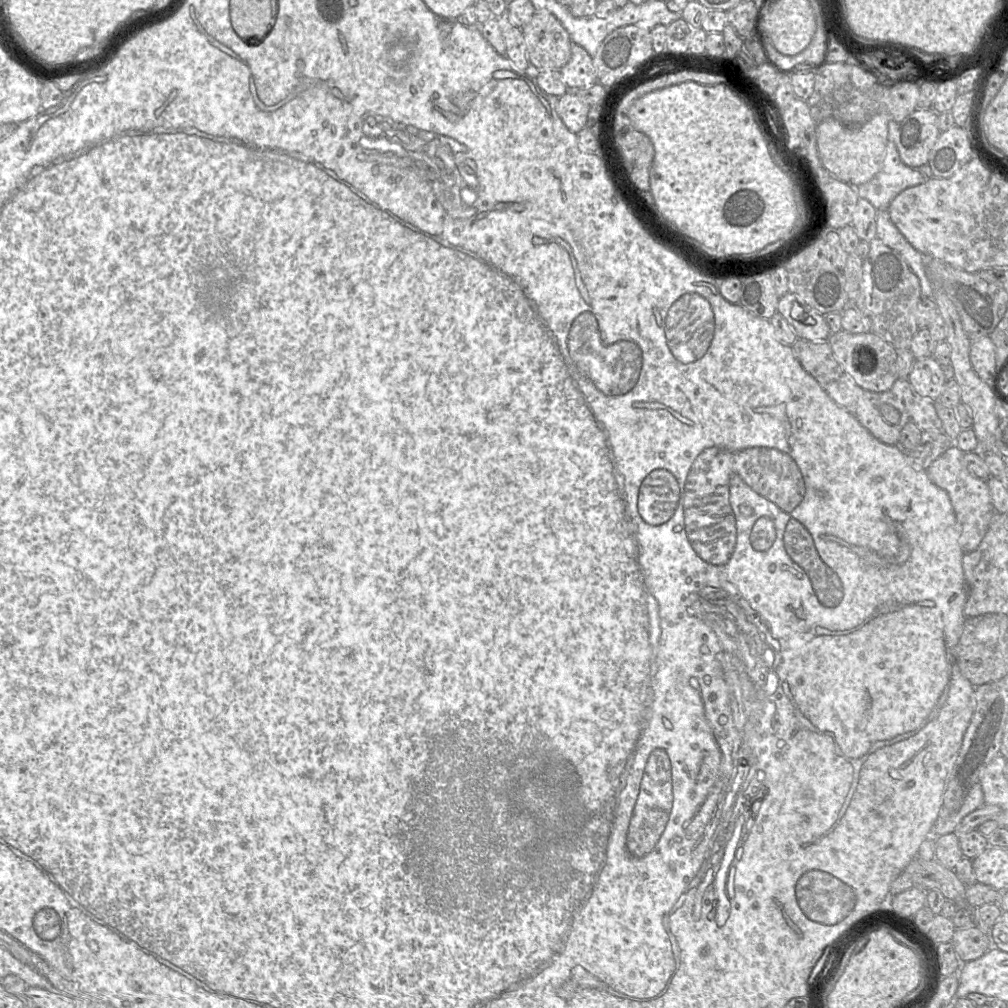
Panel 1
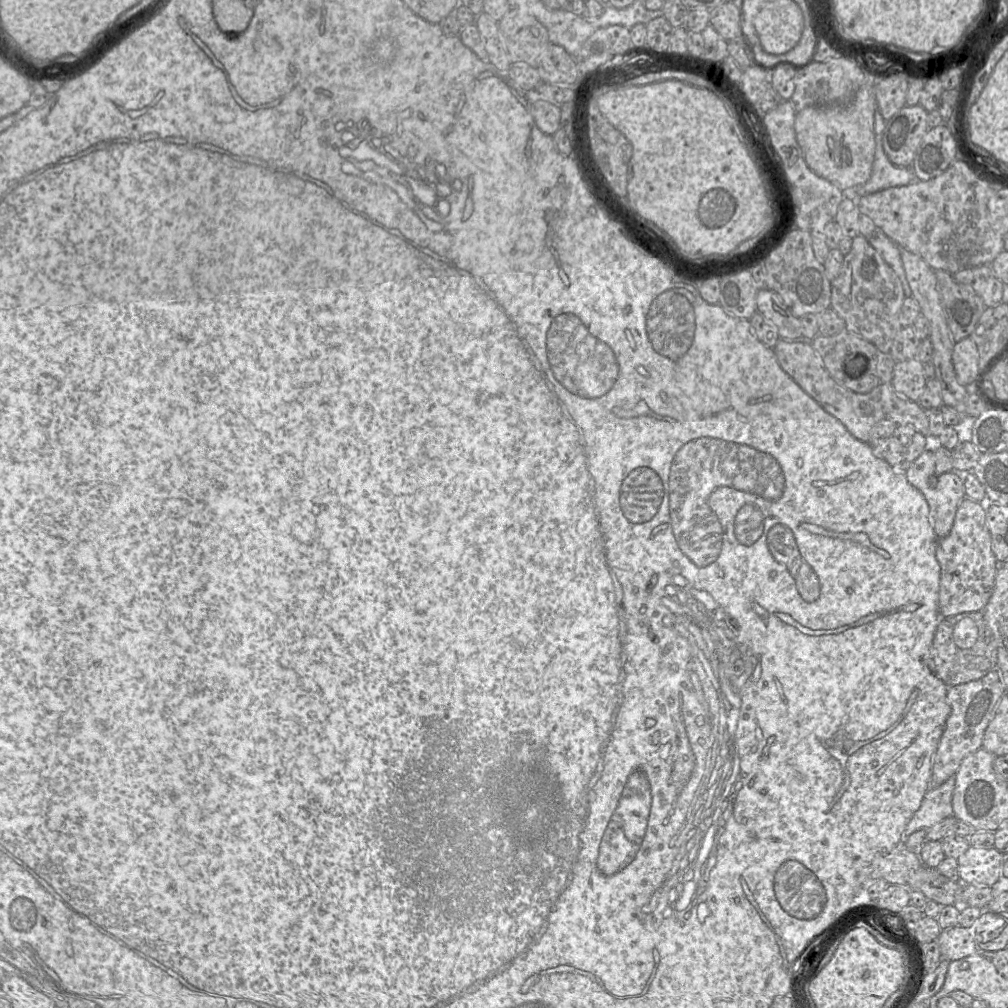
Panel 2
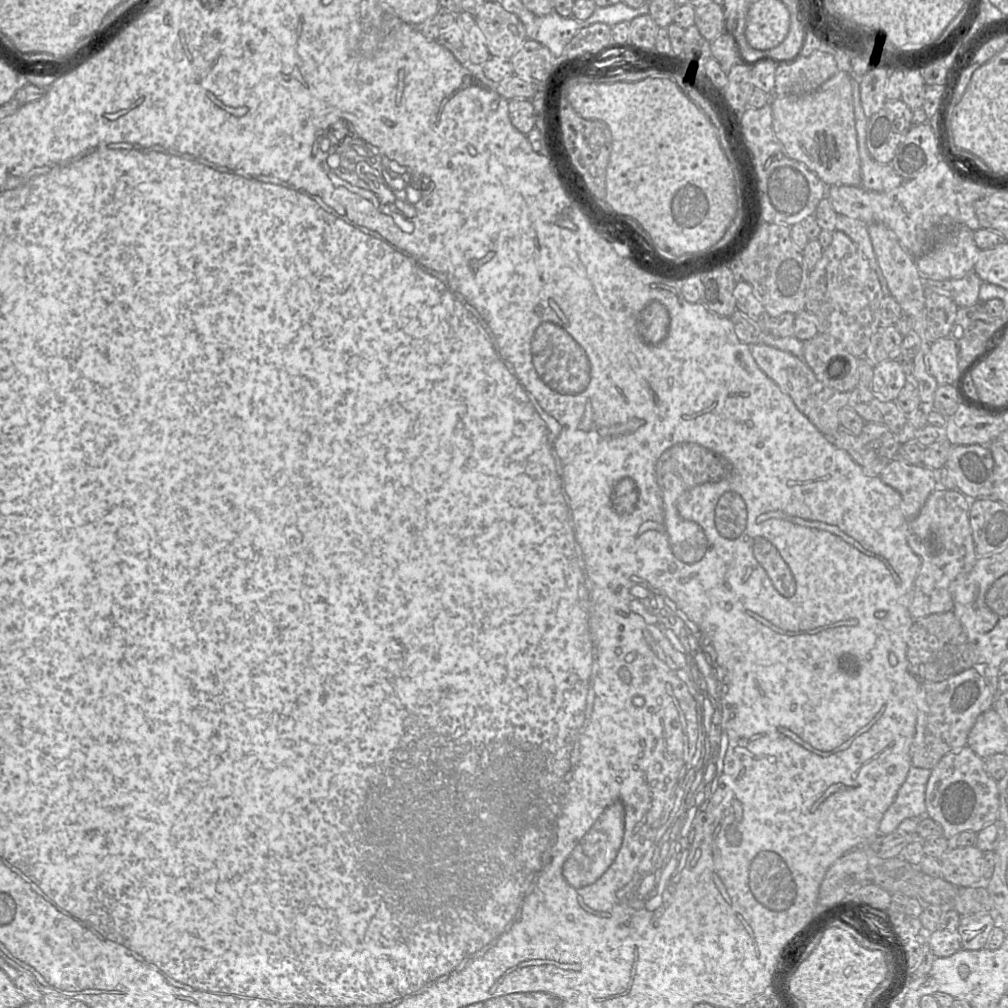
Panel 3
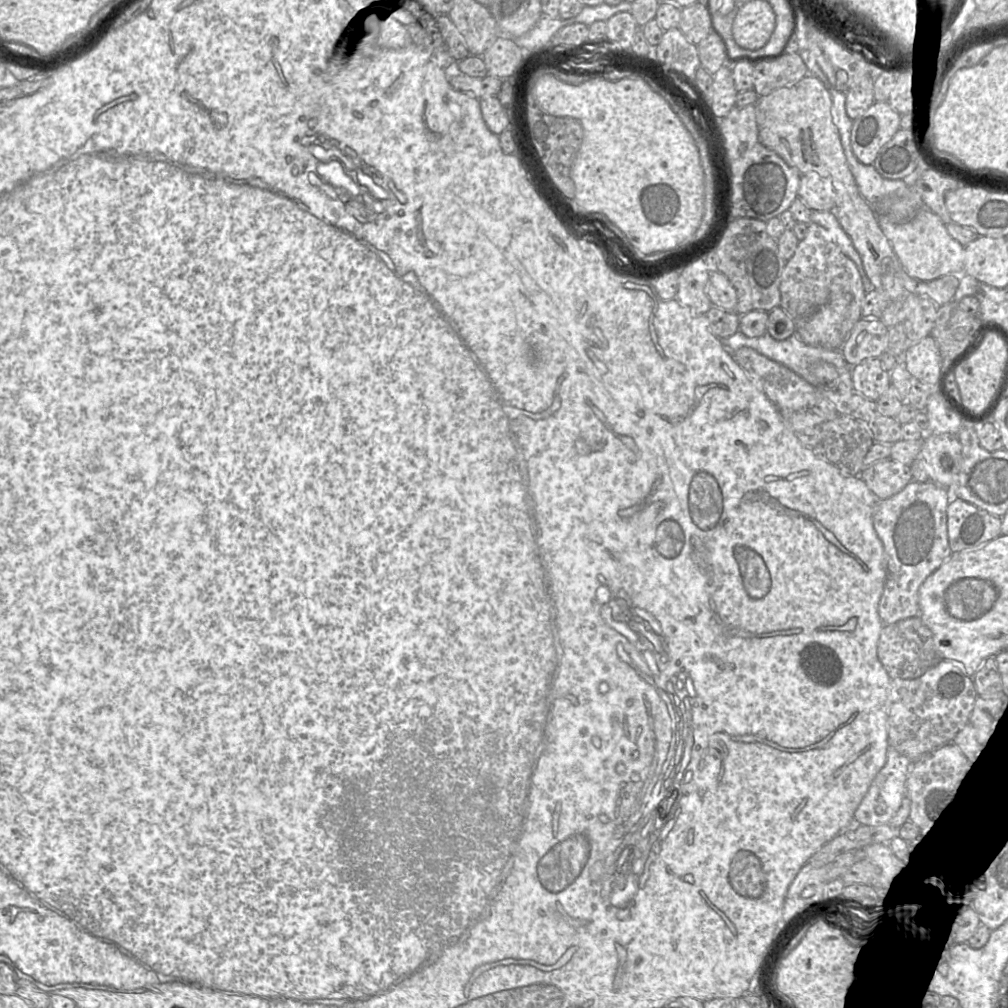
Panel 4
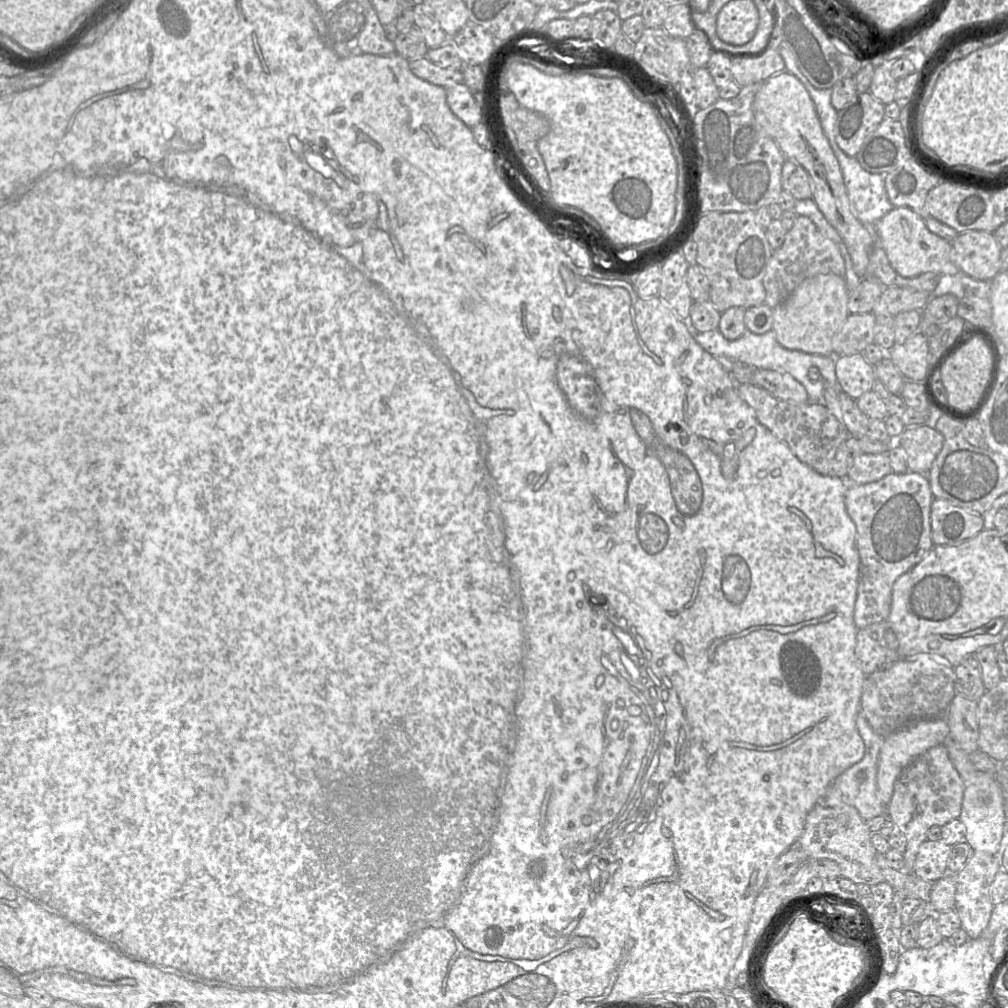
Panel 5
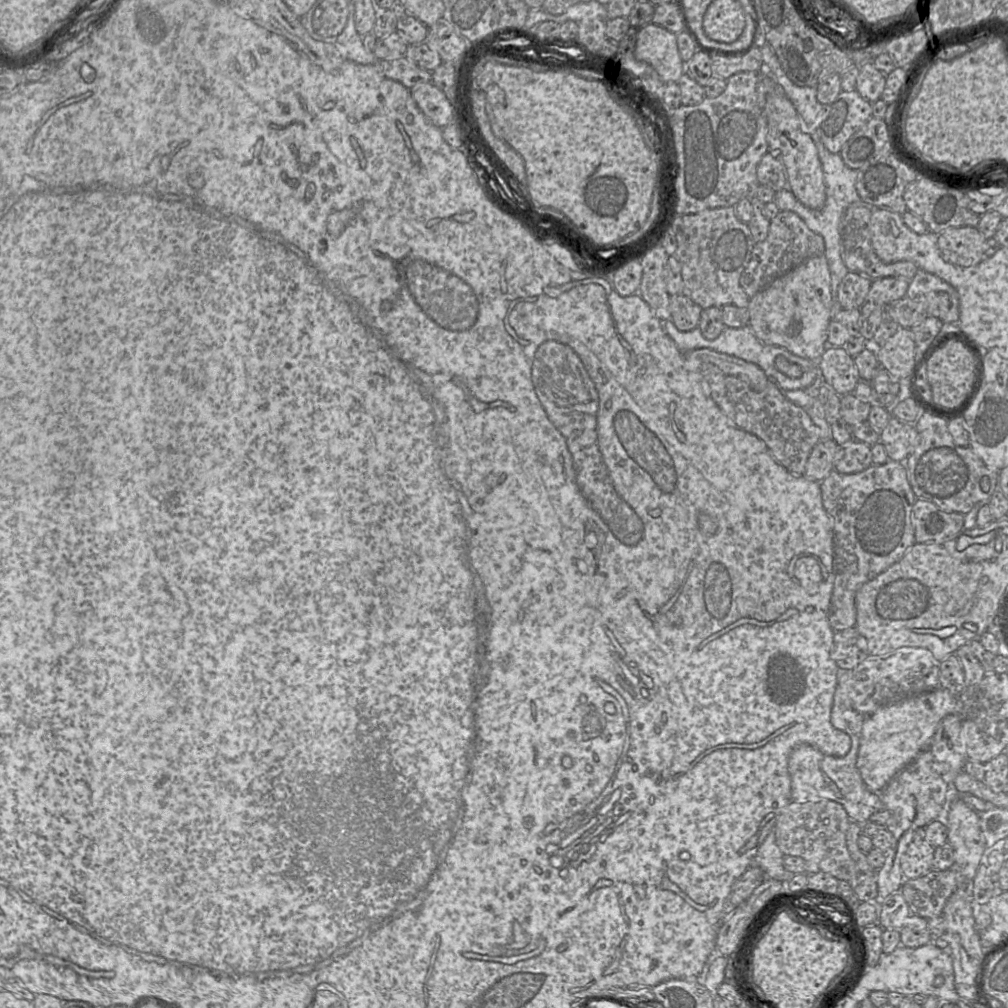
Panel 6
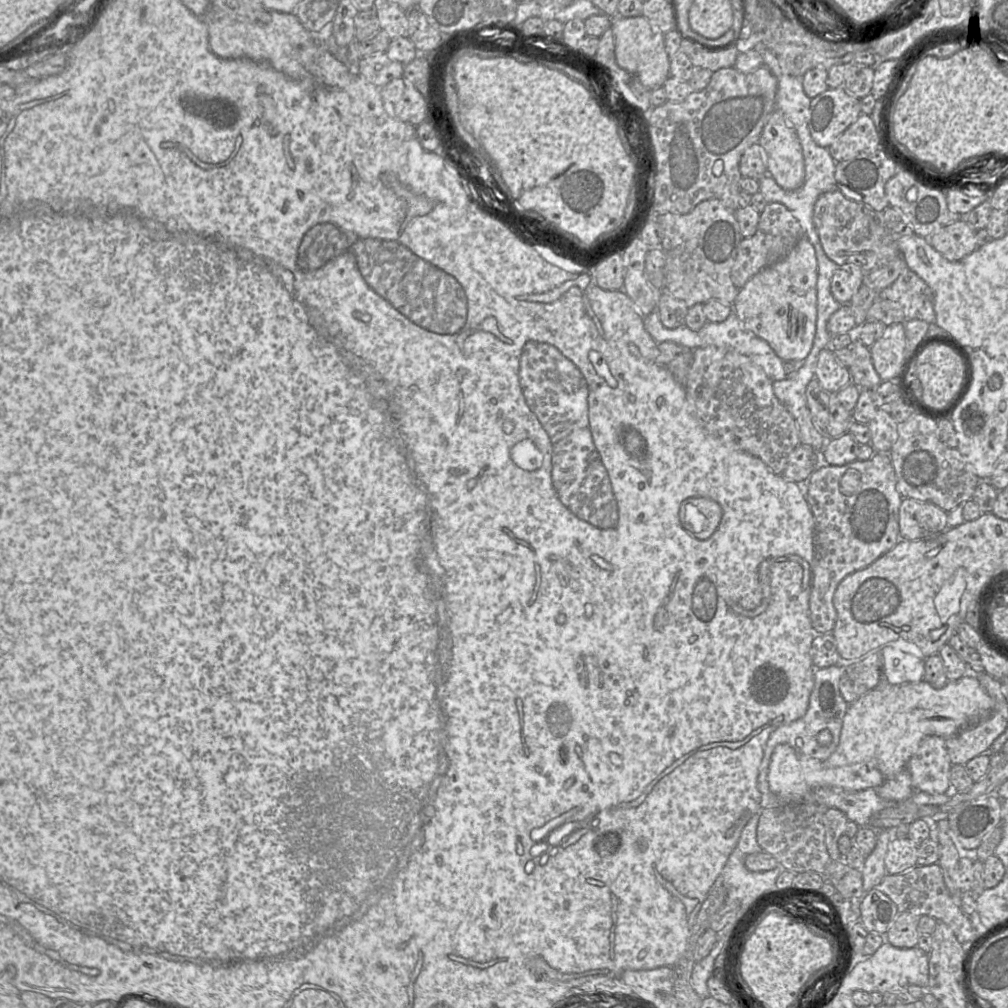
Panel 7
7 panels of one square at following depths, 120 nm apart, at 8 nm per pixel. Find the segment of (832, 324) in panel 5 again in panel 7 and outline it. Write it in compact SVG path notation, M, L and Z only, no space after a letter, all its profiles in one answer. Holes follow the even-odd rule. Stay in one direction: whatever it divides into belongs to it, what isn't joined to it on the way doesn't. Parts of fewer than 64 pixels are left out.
M803 238L786 257L764 268L749 279L739 290L732 304L733 313L757 337L767 342L784 362L804 361L812 349L817 320L817 269L814 246L806 238Z

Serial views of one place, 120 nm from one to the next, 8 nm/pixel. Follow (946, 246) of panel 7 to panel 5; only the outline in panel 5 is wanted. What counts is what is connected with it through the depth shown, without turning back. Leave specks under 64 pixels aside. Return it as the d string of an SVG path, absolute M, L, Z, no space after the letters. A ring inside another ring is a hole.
M967 231L951 241L953 261L959 271L971 278L991 281L1001 272L1001 251L993 233Z

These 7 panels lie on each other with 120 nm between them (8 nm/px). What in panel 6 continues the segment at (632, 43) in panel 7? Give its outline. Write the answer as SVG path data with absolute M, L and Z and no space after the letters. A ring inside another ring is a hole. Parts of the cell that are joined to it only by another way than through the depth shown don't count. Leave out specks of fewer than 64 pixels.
M654 23L635 30L634 56L651 65L664 81L677 83L683 75L676 34Z

